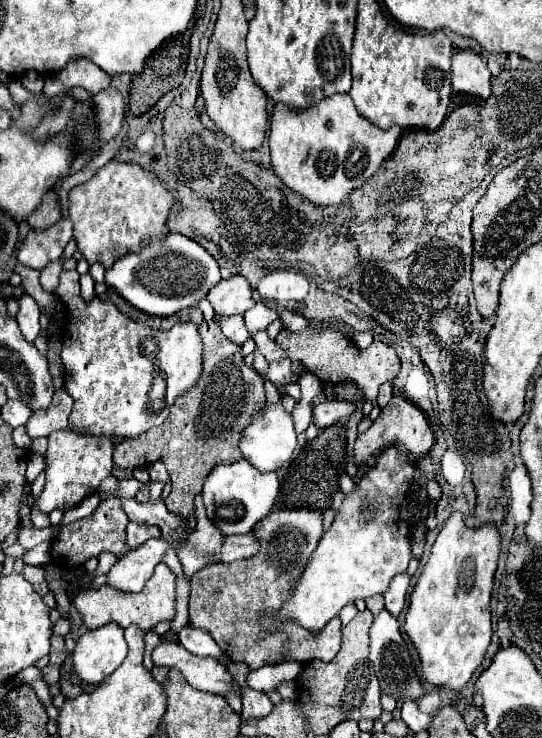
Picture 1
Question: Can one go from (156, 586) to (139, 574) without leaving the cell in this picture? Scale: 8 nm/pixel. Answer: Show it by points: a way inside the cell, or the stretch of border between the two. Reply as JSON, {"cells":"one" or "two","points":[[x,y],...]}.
{"cells":"two","points":[[105,585],[111,586],[113,589],[119,590],[119,592],[141,592],[144,586],[146,586],[146,582],[152,577],[156,566],[162,562]]}

